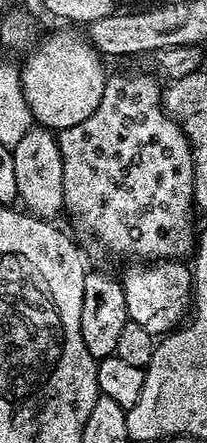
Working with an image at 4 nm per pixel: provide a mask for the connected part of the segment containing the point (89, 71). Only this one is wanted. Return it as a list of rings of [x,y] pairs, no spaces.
[[[62,27],[50,33],[25,54],[26,62],[20,65],[24,99],[32,111],[35,122],[43,129],[61,131],[84,123],[100,99],[104,99],[107,70],[102,70],[103,58],[90,46],[89,40],[77,33],[77,28]]]

